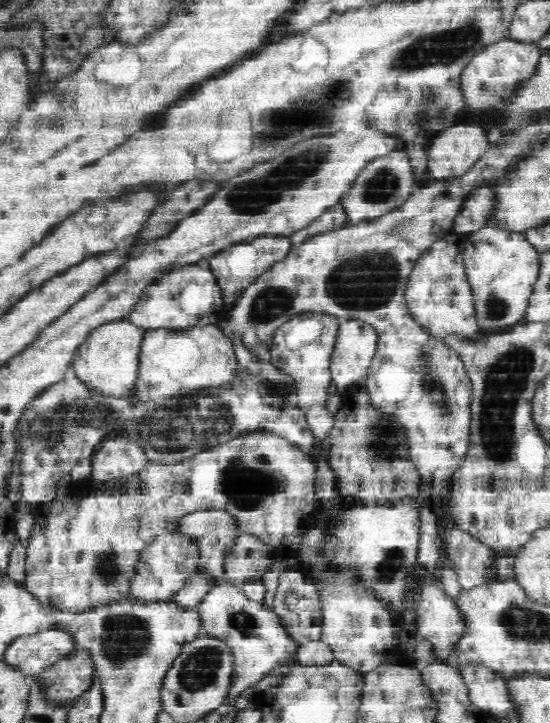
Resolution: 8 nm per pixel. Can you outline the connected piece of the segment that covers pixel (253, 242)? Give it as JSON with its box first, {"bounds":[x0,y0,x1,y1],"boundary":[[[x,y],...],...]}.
{"bounds":[207,235,294,309],"boundary":[[[282,235],[256,237],[242,243],[234,243],[228,248],[218,251],[213,257],[207,259],[212,272],[219,279],[221,290],[225,294],[226,308],[230,309],[232,300],[236,298],[237,292],[241,287],[246,288],[250,283],[256,280],[265,270],[268,270],[272,264],[286,258],[286,255],[294,246],[291,237]]]}

